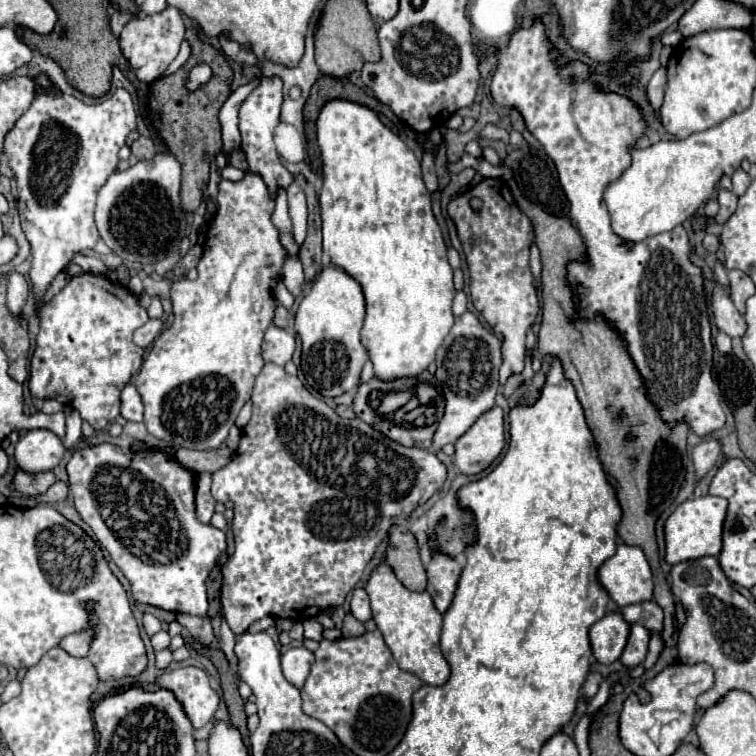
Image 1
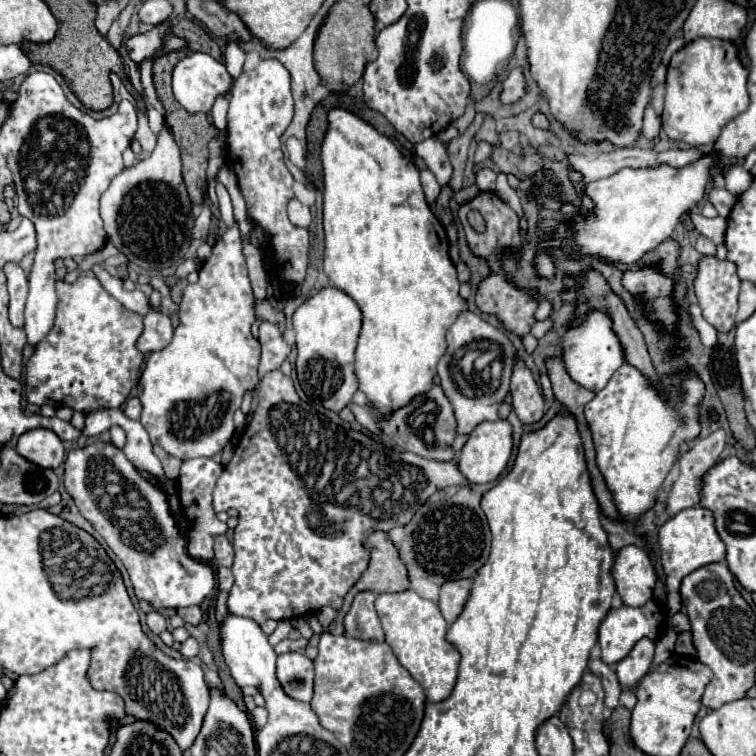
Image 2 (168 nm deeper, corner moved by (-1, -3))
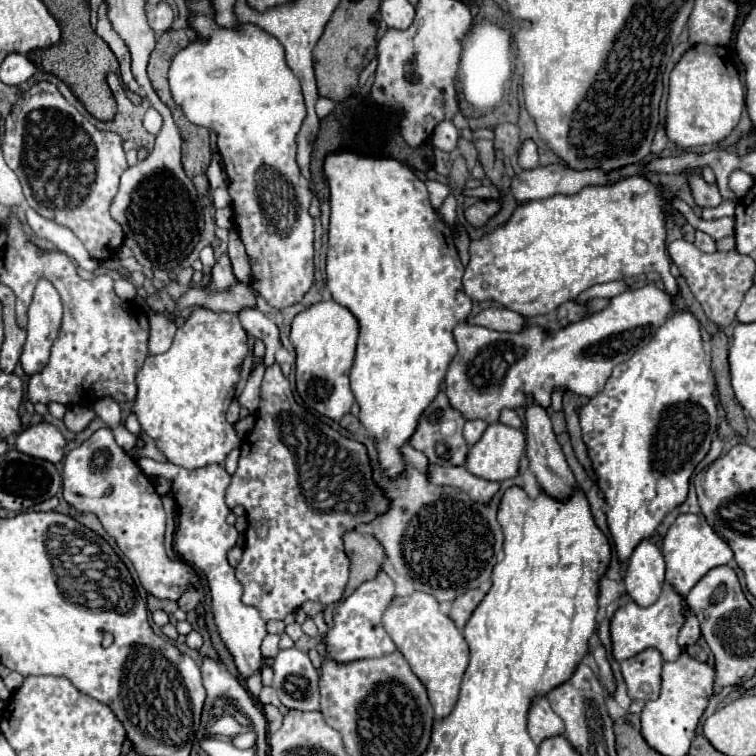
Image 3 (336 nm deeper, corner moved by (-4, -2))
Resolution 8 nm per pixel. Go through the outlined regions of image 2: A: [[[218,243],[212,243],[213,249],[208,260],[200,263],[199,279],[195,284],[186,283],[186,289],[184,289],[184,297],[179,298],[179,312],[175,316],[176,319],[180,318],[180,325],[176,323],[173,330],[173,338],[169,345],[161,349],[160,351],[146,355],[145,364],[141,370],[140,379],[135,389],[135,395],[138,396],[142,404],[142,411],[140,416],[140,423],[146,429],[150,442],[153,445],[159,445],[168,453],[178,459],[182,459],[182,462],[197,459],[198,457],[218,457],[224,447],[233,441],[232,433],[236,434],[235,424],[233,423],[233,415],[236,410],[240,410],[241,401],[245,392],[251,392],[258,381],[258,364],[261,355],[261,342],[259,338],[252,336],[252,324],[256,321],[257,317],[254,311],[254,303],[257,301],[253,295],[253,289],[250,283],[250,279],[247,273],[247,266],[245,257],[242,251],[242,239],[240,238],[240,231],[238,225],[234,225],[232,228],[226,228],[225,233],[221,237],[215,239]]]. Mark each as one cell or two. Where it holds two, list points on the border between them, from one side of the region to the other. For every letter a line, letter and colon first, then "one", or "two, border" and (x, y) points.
A: one

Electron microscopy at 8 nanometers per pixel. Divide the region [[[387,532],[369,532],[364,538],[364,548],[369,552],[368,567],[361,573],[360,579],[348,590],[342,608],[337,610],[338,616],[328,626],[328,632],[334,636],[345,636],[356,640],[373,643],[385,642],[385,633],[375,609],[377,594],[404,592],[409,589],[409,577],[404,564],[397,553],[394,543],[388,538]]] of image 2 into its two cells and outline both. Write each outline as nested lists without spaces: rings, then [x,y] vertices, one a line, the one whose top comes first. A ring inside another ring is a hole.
[[[375,531],[369,532],[368,537],[364,538],[364,548],[369,552],[368,567],[361,573],[360,579],[348,590],[348,594],[345,595],[342,608],[337,610],[338,616],[328,626],[328,632],[334,636],[343,636],[344,625],[343,618],[349,606],[353,601],[353,597],[360,591],[373,591],[374,593],[392,593],[392,592],[404,592],[409,589],[409,577],[405,572],[404,564],[401,564],[401,559],[397,553],[397,548],[394,543],[388,538],[387,532]]]
[[[360,591],[343,618],[343,636],[373,643],[385,642],[385,633],[375,609],[377,593]]]

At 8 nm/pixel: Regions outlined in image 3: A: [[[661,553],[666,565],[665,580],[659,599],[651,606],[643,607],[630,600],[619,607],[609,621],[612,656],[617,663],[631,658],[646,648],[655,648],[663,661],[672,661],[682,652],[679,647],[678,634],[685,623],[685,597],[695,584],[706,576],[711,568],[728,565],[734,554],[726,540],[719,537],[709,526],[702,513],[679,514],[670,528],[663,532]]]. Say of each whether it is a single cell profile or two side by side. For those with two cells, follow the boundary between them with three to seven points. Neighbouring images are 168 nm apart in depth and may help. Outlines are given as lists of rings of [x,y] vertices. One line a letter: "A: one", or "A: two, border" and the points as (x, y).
A: two, border (664, 583), (667, 582), (684, 598)

